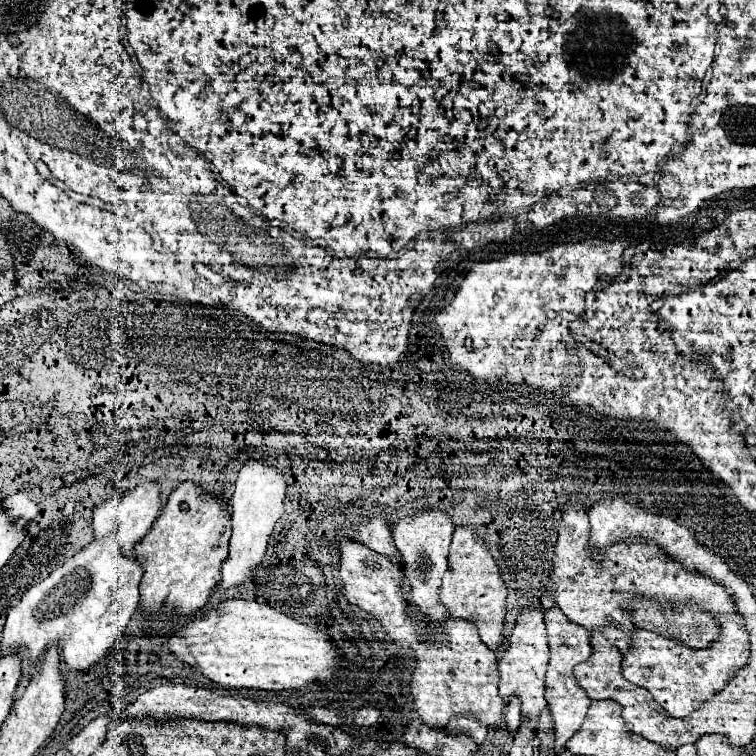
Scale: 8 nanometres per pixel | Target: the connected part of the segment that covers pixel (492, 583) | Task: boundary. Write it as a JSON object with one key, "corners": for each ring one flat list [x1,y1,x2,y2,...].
{"corners":[[457,526,451,540,451,552,447,554,445,574,441,578,441,602,449,608,453,618,473,622,479,628,483,644,487,644,487,648,491,650,497,650,503,644,503,622,507,606,505,598,507,586,501,578,497,562,485,548,485,542,471,526]]}

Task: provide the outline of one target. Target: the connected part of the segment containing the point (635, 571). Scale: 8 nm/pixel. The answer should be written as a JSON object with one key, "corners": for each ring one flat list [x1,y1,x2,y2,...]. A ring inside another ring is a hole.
{"corners":[[571,496,563,506,565,508,557,526,557,544,551,560,555,604,571,622,591,632,599,630,625,654,621,670,629,682,647,688,673,718,689,716,693,710,701,708,705,700,721,692,735,678,735,674,749,664,749,632,745,632,745,620,741,614,737,614,731,592,697,570,685,568,649,538,639,540,629,536,627,540,619,540,607,548,591,552,589,516,581,496],[637,594,667,600,669,604,703,602,705,608,715,612,715,616,721,620,721,640,717,640,713,648,695,650,685,648,685,644,677,644,677,640,635,628,625,608]]}

